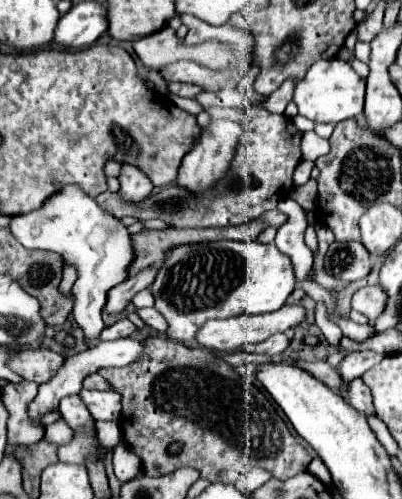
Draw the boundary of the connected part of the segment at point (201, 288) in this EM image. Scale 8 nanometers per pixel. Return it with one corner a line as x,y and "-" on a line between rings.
215,241
215,243
193,243
193,245
177,245
167,251
165,261
161,263
153,285
149,287
155,297
155,309
165,317
169,329
165,335
173,341
191,343
195,341
197,331
209,319
227,319
243,313
269,313
277,311
285,299
295,289
295,275
291,261
271,243
263,245
259,241

